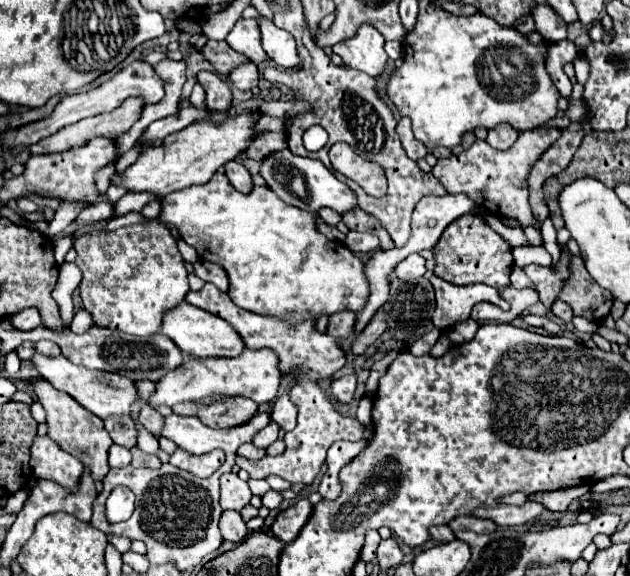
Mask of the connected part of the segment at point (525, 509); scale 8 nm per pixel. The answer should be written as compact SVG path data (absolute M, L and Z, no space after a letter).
M526 501L520 507L516 507L516 505L498 505L498 507L490 507L490 509L480 507L480 511L476 511L476 517L492 519L494 523L498 523L502 527L514 527L514 525L530 523L534 517L538 517L544 511L546 511L546 507L542 503Z

